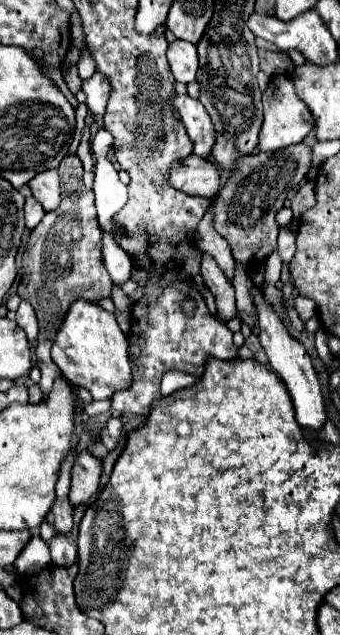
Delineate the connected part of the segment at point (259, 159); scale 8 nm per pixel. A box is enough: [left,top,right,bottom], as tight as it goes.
[214,144,312,266]

